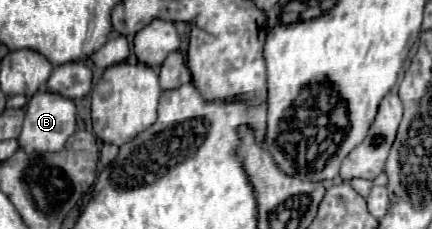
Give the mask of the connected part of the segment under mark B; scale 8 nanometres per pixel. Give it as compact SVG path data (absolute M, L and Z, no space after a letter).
M40 89L30 97L26 105L26 117L24 117L24 125L22 125L18 143L24 151L62 151L66 139L74 133L74 127L76 127L74 101L58 93Z

